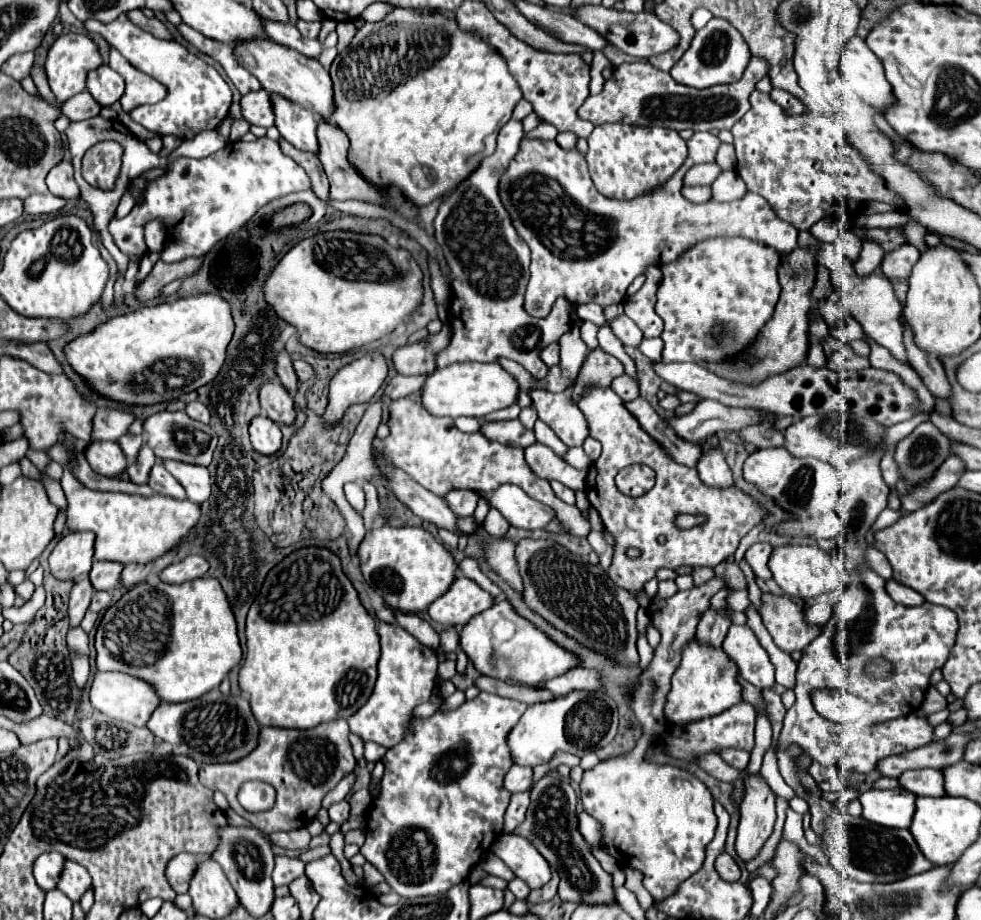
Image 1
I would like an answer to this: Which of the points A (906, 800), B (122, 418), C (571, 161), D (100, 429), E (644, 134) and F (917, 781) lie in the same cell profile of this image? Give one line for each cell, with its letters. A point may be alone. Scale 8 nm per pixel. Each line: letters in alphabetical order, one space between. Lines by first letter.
A
B D
C
E
F

